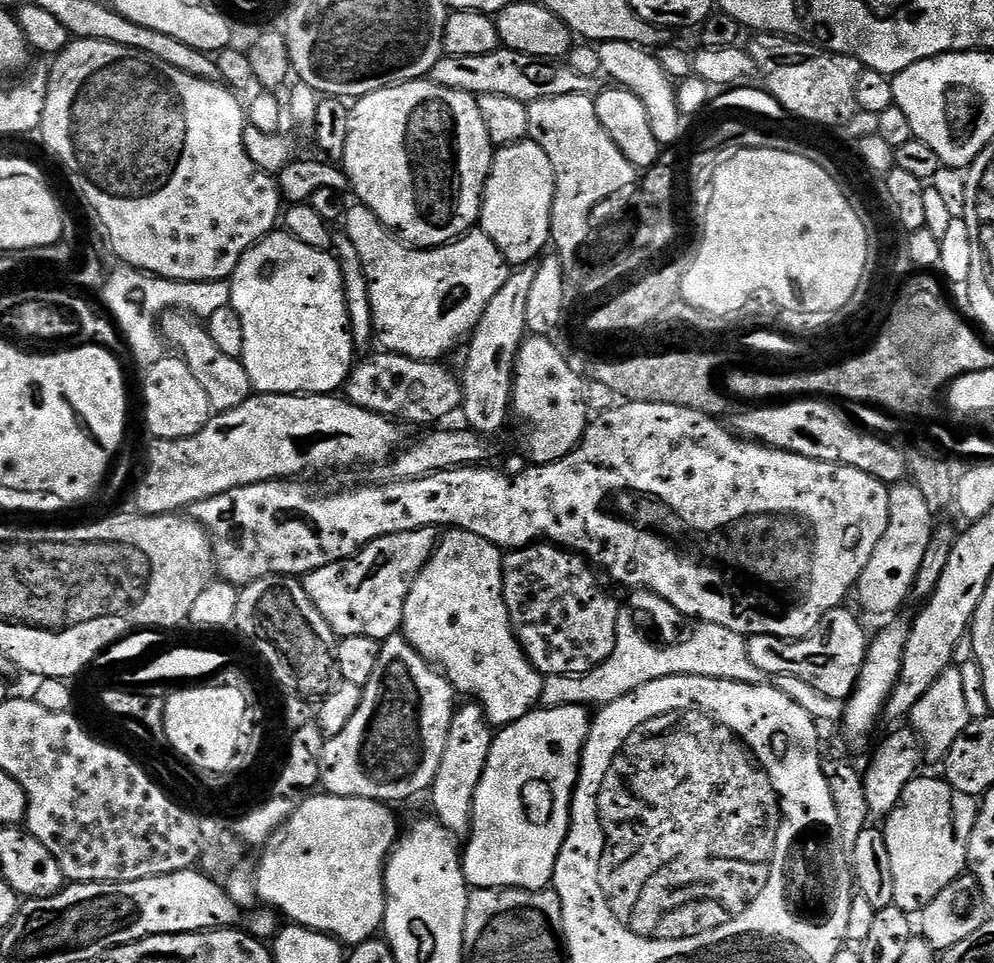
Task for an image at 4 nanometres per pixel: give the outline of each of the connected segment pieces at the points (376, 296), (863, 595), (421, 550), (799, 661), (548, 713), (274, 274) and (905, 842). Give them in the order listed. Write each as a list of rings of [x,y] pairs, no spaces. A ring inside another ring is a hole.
[[[359,202],[353,205],[342,217],[342,232],[358,250],[358,258],[362,258],[370,286],[372,322],[378,344],[380,340],[379,347],[383,351],[397,352],[415,360],[439,361],[444,358],[440,356],[446,355],[460,339],[463,341],[476,329],[476,323],[482,318],[486,306],[490,306],[490,298],[494,298],[494,294],[506,286],[510,271],[508,261],[483,230],[466,232],[459,240],[441,244],[438,248],[417,248],[397,239],[366,205]]]
[[[912,482],[891,485],[888,490],[890,498],[890,518],[886,522],[886,534],[882,542],[870,554],[866,570],[862,570],[860,582],[856,585],[855,595],[860,595],[860,604],[876,616],[891,617],[904,604],[904,599],[912,596],[912,583],[916,581],[918,566],[926,554],[934,535],[934,516],[930,512],[920,489]]]
[[[419,528],[371,540],[355,556],[336,560],[303,577],[310,602],[337,637],[365,636],[381,642],[401,631],[410,586],[418,578],[438,543],[436,528]]]
[[[841,606],[827,612],[822,622],[818,622],[816,629],[801,640],[783,640],[777,636],[750,636],[747,637],[746,643],[750,662],[754,662],[754,666],[758,666],[758,670],[762,670],[765,677],[786,674],[790,678],[798,678],[806,682],[806,686],[814,686],[814,690],[818,690],[818,694],[826,694],[826,698],[847,701],[860,677],[864,659],[868,653],[869,639],[869,633],[864,633],[859,618],[848,609],[848,606]]]
[[[540,706],[495,733],[473,798],[472,830],[466,840],[468,849],[465,847],[462,852],[464,876],[473,889],[521,888],[524,892],[542,892],[551,885],[558,854],[568,837],[572,794],[580,777],[580,754],[588,741],[592,722],[589,709],[582,706]]]
[[[273,230],[240,259],[230,283],[230,306],[238,310],[238,318],[242,318],[242,363],[257,393],[273,396],[336,394],[343,389],[354,367],[354,345],[348,329],[342,270],[331,251],[314,250],[286,231]]]
[[[943,778],[910,781],[898,806],[883,821],[882,831],[886,838],[886,850],[890,856],[890,874],[894,882],[894,904],[906,914],[919,914],[926,905],[934,902],[950,882],[965,875],[968,866],[970,834],[976,825],[978,804],[975,799],[954,790]]]

